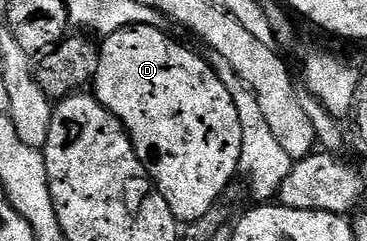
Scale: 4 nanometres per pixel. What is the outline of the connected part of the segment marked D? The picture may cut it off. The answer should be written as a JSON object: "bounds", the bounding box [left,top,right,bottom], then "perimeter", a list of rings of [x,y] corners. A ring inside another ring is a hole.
{"bounds":[93,23,241,223],"perimeter":[[[151,23],[130,25],[102,38],[93,96],[123,124],[137,159],[147,168],[147,176],[154,181],[165,203],[169,203],[175,220],[190,223],[207,214],[209,207],[236,180],[241,159],[241,119],[237,119],[233,95],[225,91],[225,83],[217,79],[210,64],[153,26]]]}

